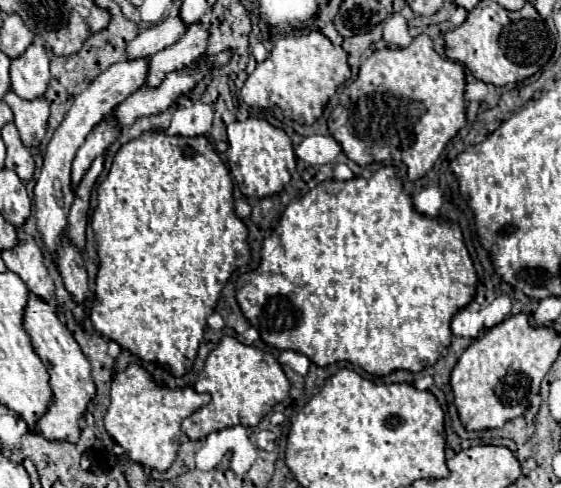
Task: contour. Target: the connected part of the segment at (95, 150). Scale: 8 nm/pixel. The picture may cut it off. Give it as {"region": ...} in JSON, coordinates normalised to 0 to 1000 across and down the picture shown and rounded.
{"region":[[[180,248],[152,285],[148,301],[137,309],[130,326],[130,346],[127,346],[127,387],[134,391],[155,346],[162,342],[166,326],[184,318],[194,297],[212,281],[212,264],[205,264],[205,248]]]}

